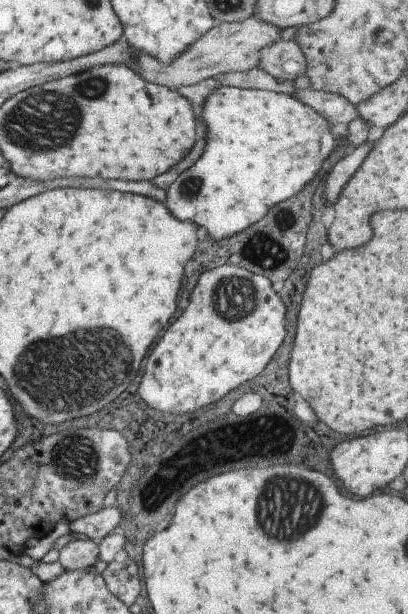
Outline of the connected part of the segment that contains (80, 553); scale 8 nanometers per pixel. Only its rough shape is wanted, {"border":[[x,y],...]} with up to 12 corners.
{"border":[[75,539],[60,551],[66,570],[83,571],[98,559],[98,544]]}

